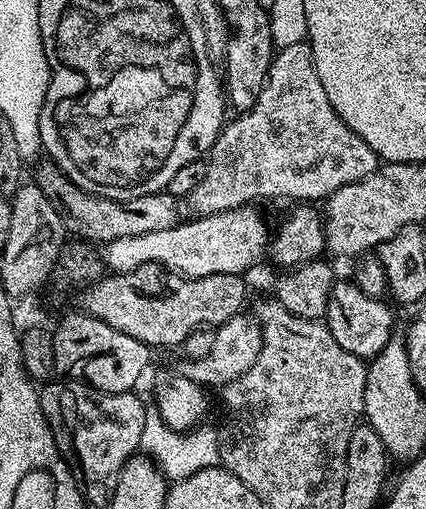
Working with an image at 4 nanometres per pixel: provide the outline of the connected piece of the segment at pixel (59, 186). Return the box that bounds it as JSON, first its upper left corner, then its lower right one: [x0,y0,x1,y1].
[32,159,179,243]

